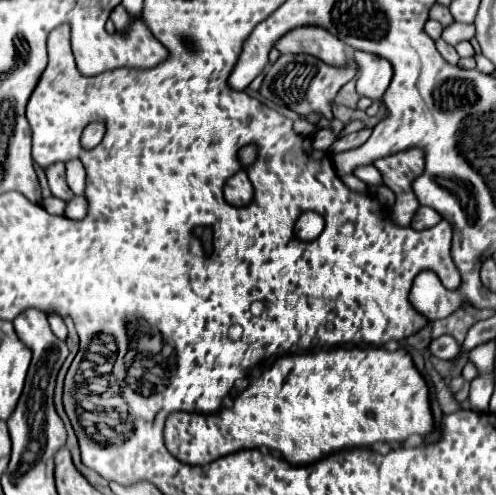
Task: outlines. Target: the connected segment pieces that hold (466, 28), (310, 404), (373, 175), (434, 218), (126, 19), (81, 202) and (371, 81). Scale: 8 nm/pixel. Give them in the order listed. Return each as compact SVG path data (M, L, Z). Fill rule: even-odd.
M452 23L452 25L448 25L448 27L444 29L442 39L444 39L446 43L450 43L450 45L456 45L456 43L460 43L460 41L470 41L470 39L474 39L474 33L476 33L474 25Z
M336 347L278 357L260 377L250 379L250 385L234 397L232 407L222 407L208 417L186 411L170 413L164 425L164 443L178 461L188 465L208 465L216 457L254 447L280 449L292 465L308 465L346 447L368 447L376 441L404 443L410 435L424 437L432 425L428 385L404 349L390 353L382 347Z
M368 165L368 167L360 167L360 169L356 169L356 173L354 175L358 175L366 185L372 185L372 187L378 187L378 185L384 185L384 181L382 181L382 173L380 171L376 171L376 167L374 165Z
M418 207L418 213L412 217L410 227L416 229L416 231L422 231L422 229L434 227L434 225L440 223L440 221L442 221L442 217L440 217L440 213L436 213L434 209L430 209L430 207Z
M122 5L116 6L110 13L109 18L113 21L116 31L122 33L124 32L130 24L131 17Z
M72 197L66 203L64 217L72 219L72 221L80 221L80 219L84 219L84 215L86 215L86 199L84 197Z
M356 51L354 63L358 65L358 77L356 77L356 89L360 95L370 97L374 101L380 101L382 95L388 89L392 79L392 65L372 53Z

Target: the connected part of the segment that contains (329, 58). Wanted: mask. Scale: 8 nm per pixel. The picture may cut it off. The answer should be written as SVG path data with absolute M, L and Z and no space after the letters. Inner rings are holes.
M304 25L288 31L274 45L280 53L308 53L328 65L346 65L352 62L354 49L342 43L328 29L318 25Z

